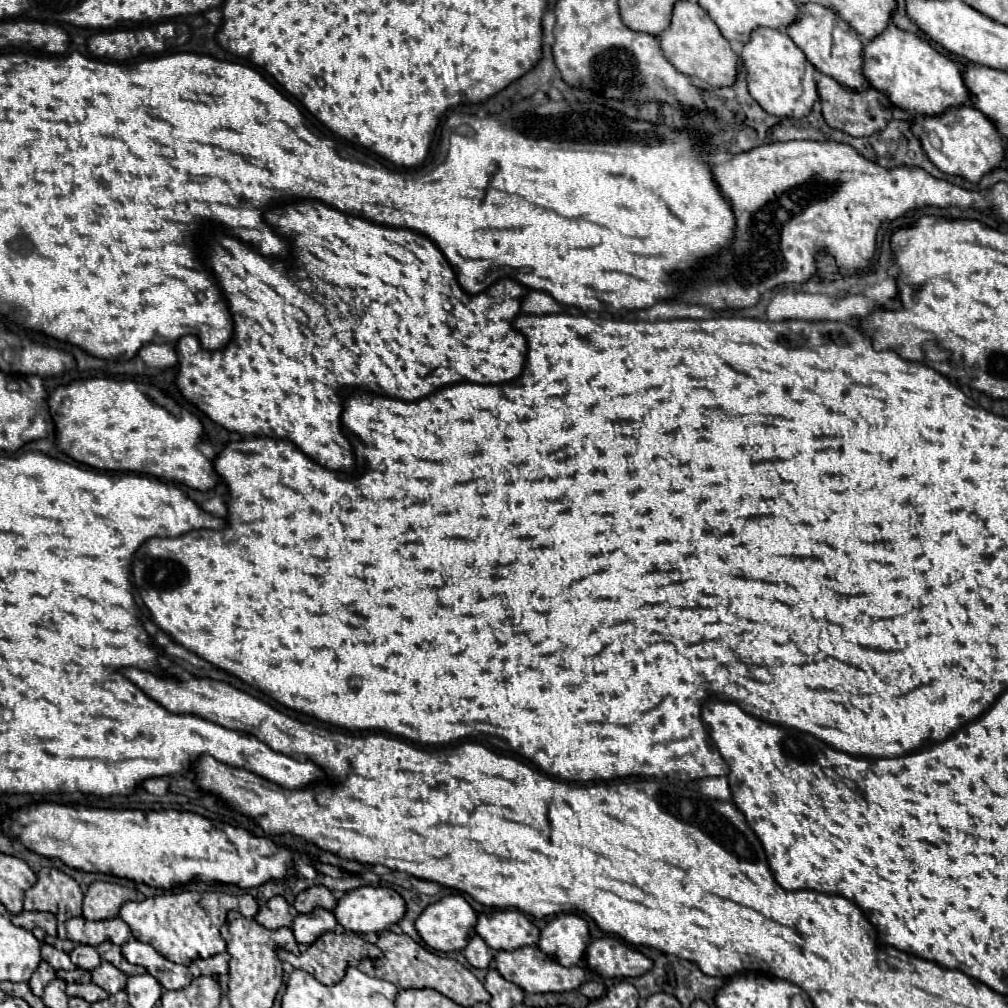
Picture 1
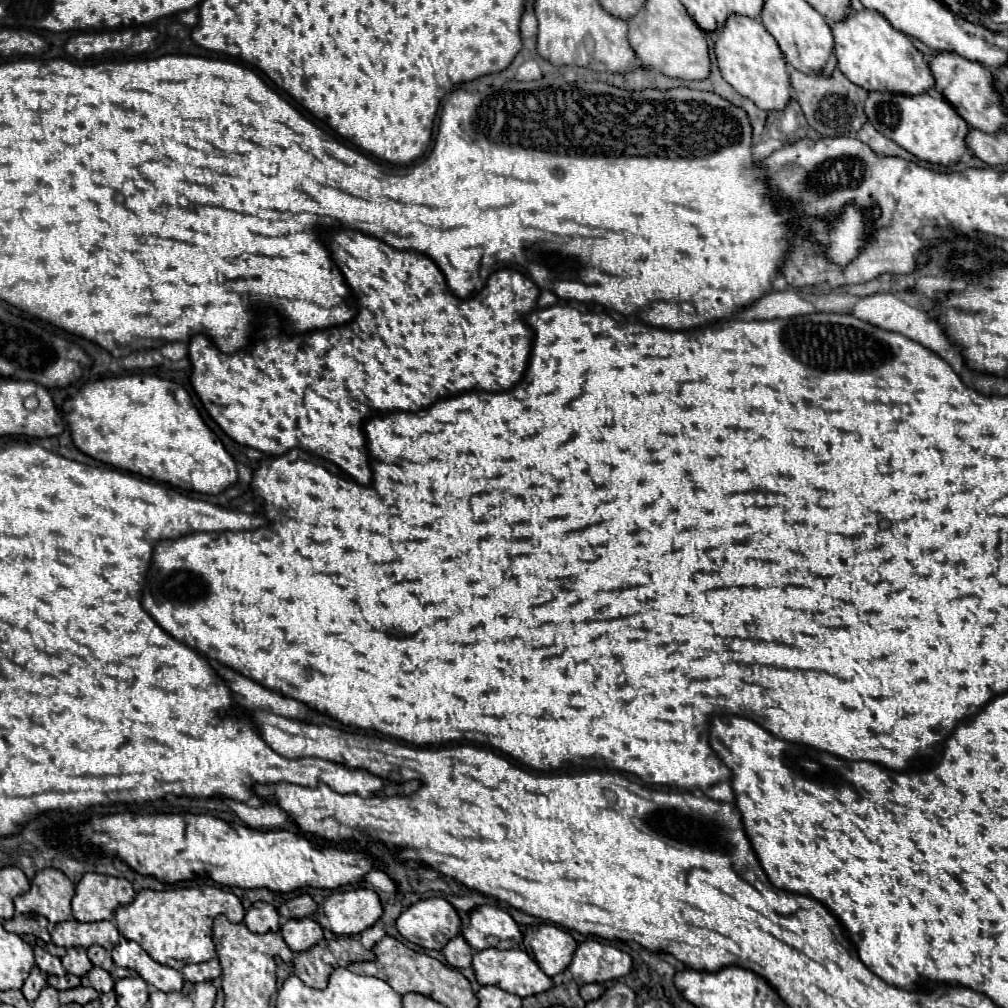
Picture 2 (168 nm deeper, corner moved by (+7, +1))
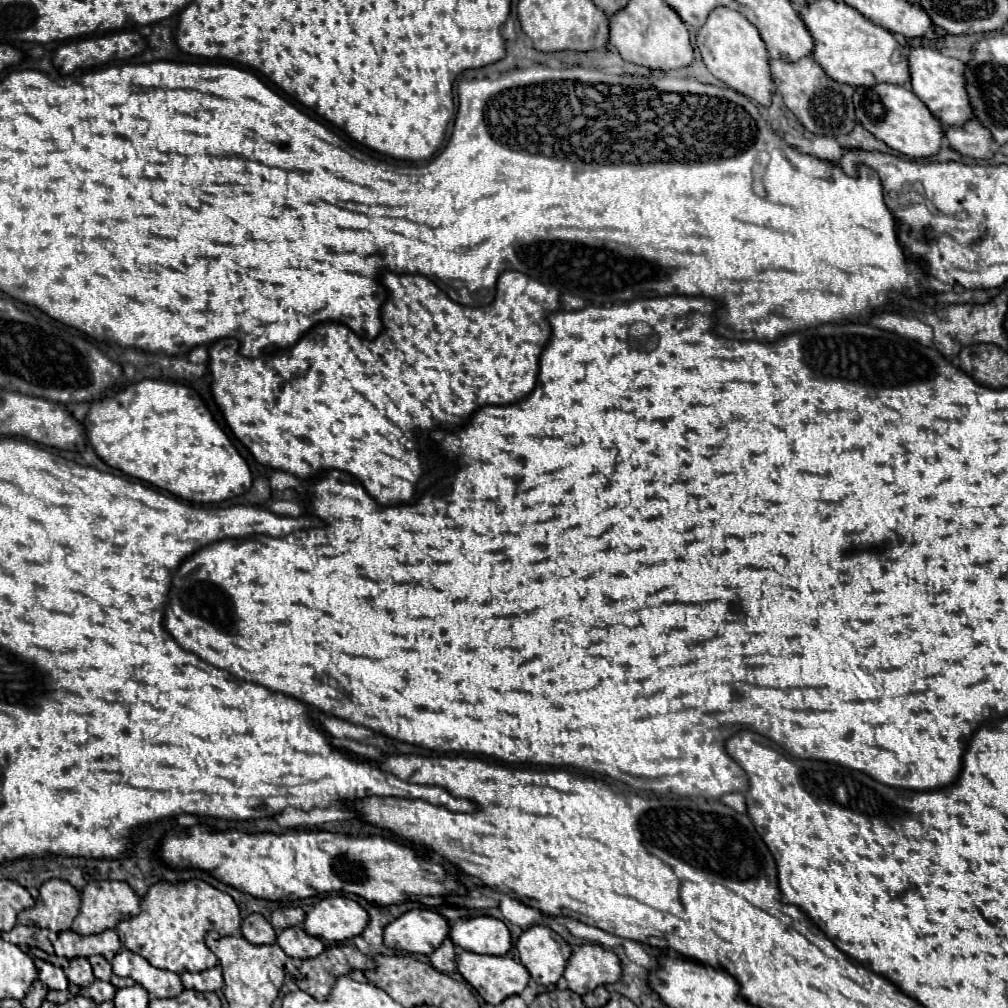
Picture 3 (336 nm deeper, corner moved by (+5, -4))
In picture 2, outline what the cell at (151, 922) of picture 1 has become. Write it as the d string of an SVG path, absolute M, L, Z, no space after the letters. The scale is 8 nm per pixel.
M204 886L162 891L140 890L130 904L118 906L114 918L116 928L124 938L138 942L156 962L174 970L182 970L186 964L208 962L216 956L212 940L212 920L218 914L226 914L230 922L240 923L244 918L242 902L232 892Z

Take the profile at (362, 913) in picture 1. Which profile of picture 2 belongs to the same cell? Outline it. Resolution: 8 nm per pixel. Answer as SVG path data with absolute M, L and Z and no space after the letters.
M370 888L334 892L322 904L318 924L340 936L360 934L374 926L384 914L378 894Z

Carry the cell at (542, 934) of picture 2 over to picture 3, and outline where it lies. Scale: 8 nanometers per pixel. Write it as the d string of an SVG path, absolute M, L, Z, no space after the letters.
M528 927L516 941L522 965L530 977L544 987L556 985L570 957L570 945L550 927Z

